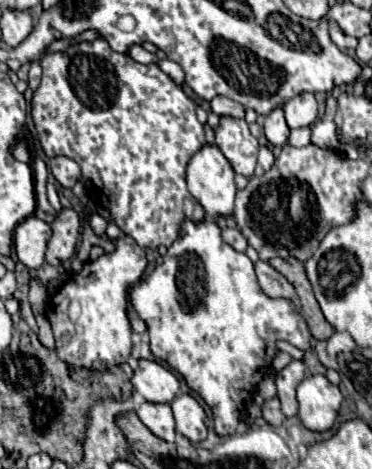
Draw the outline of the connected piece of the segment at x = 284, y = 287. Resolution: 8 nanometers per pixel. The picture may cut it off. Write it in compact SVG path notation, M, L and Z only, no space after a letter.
M262 260L256 262L256 276L258 276L260 288L264 290L266 296L270 296L270 298L284 298L284 300L290 300L290 302L296 300L296 290L292 286L292 282L288 282L268 262L262 262Z

